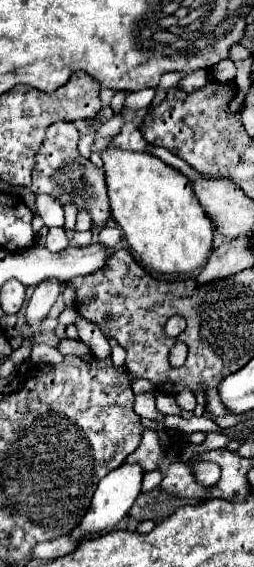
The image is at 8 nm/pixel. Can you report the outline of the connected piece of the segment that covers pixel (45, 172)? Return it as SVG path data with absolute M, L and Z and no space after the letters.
M54 122L46 138L36 154L36 166L32 170L32 192L34 194L52 194L54 198L62 200L62 204L76 204L80 210L86 208L92 214L94 226L104 226L110 218L110 204L106 196L106 182L104 172L98 170L90 160L82 158L78 152L78 130L72 122Z

